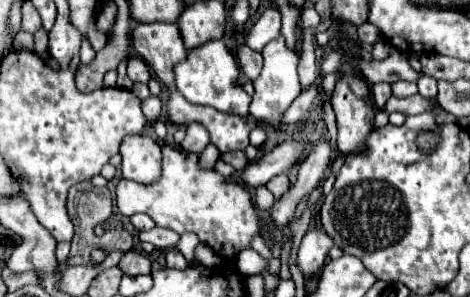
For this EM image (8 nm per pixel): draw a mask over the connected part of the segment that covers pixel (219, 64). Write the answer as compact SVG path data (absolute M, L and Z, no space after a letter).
M212 40L206 42L204 46L188 50L188 58L184 58L184 62L178 62L174 70L176 88L188 102L200 106L212 106L216 110L238 114L238 116L248 116L250 96L242 88L238 88L238 76L240 76L238 62L228 52L222 40Z

